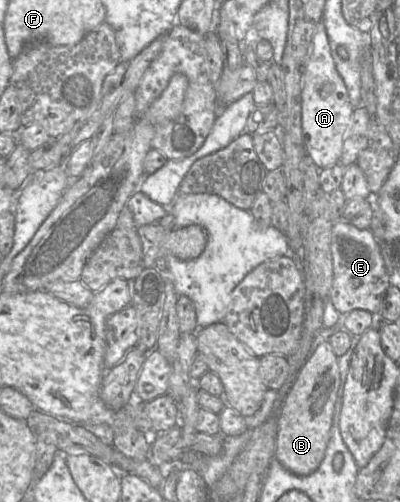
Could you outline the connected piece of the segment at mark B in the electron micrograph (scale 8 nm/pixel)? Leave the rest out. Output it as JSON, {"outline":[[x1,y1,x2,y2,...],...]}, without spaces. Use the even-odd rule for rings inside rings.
{"outline":[[329,341,320,344,298,372,278,411,275,458,297,476,308,476,320,466,331,435,340,385,338,357]]}

